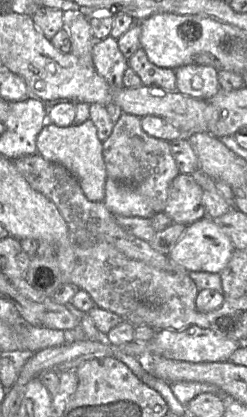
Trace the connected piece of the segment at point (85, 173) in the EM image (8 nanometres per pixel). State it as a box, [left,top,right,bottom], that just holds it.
[36,119,108,201]

